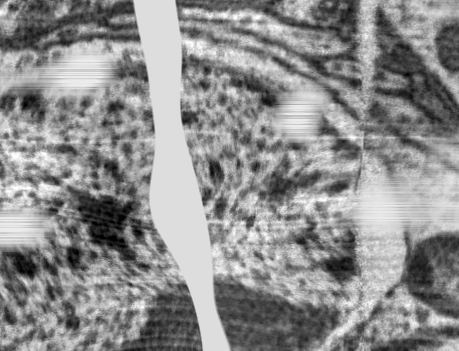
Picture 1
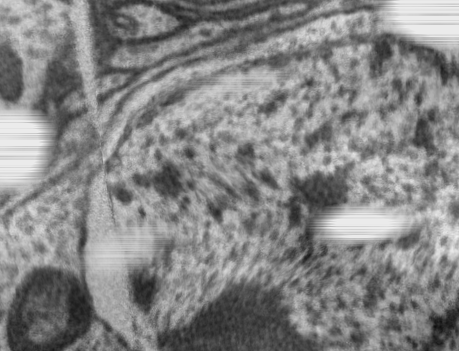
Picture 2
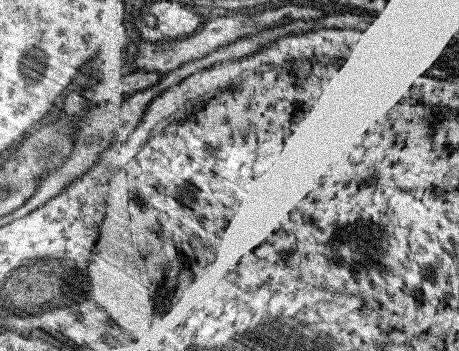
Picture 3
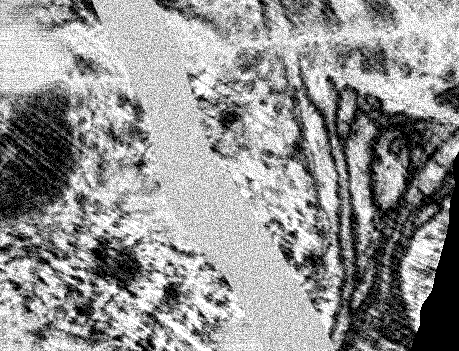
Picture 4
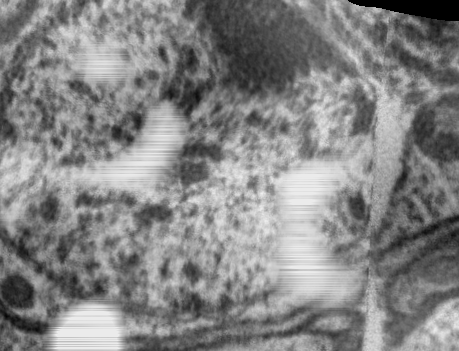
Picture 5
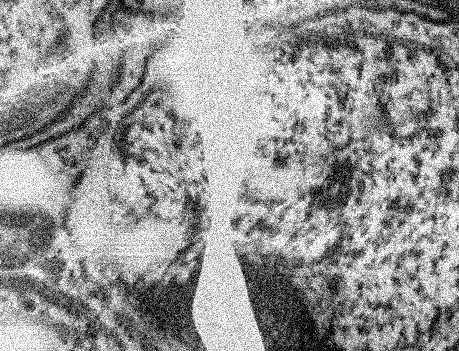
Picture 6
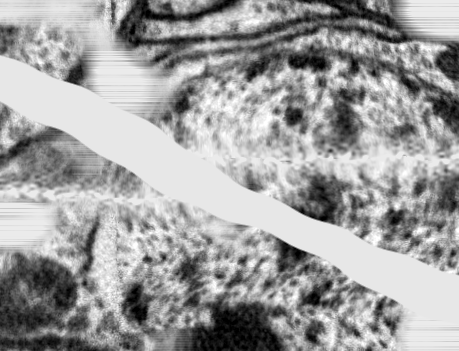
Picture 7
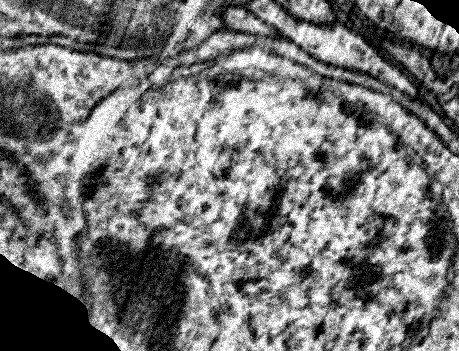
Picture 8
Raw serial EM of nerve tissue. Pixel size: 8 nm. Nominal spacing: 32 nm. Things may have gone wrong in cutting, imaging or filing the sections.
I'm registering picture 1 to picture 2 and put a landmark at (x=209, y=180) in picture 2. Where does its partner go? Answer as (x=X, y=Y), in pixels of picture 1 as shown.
(x=248, y=195)

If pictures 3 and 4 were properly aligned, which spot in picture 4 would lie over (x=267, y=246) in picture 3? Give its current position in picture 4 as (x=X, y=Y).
(x=136, y=186)

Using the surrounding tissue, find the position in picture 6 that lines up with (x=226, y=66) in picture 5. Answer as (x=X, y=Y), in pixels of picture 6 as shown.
(x=296, y=275)

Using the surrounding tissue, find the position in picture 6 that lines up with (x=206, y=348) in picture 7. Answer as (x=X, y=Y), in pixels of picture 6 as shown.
(x=171, y=306)

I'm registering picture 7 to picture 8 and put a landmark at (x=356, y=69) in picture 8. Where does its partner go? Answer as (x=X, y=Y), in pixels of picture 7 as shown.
(x=287, y=24)

